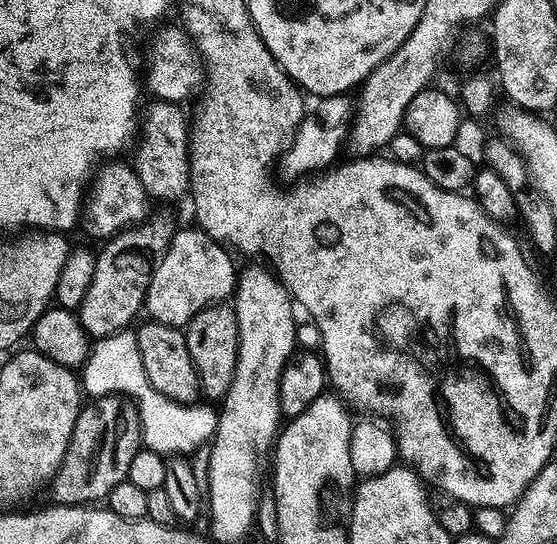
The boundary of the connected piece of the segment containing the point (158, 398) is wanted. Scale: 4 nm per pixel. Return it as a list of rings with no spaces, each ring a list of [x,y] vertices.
[[[131,329],[119,330],[99,339],[91,349],[90,357],[82,368],[82,390],[85,395],[92,394],[93,399],[105,396],[125,396],[136,398],[136,406],[140,409],[139,433],[147,449],[165,456],[188,456],[191,450],[200,445],[211,443],[216,433],[218,414],[215,409],[201,404],[185,404],[175,402],[162,392],[158,392],[150,384],[146,376],[146,368],[142,368],[142,356],[138,350],[138,340]]]

